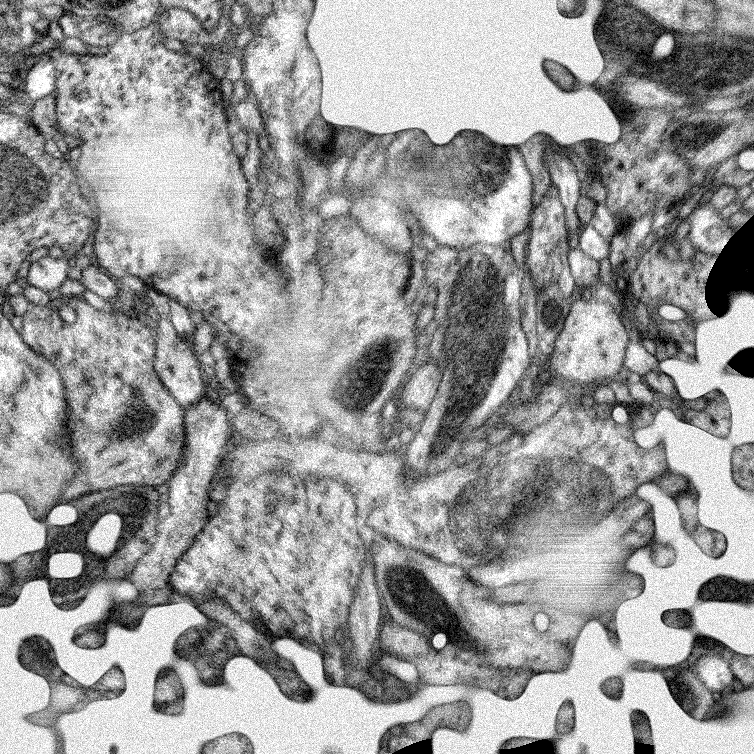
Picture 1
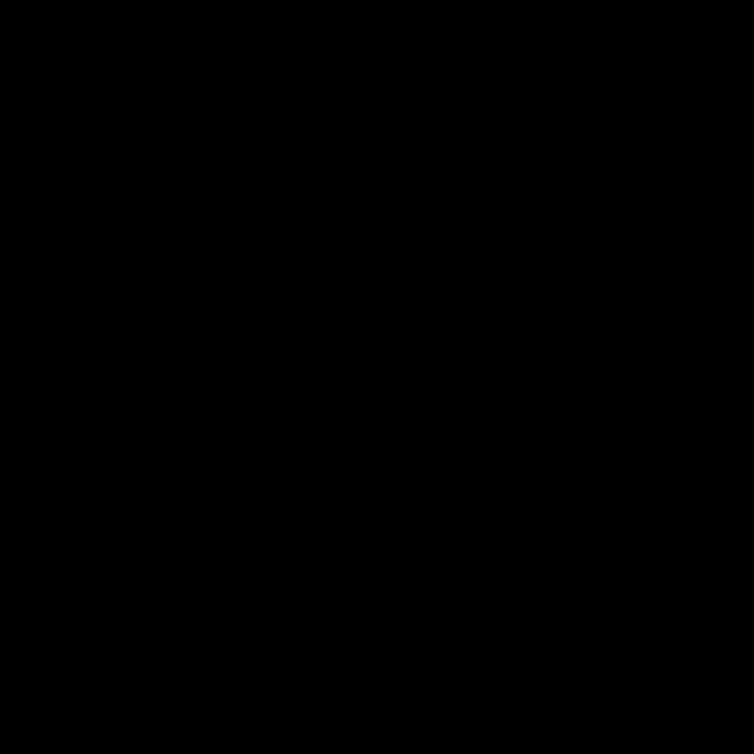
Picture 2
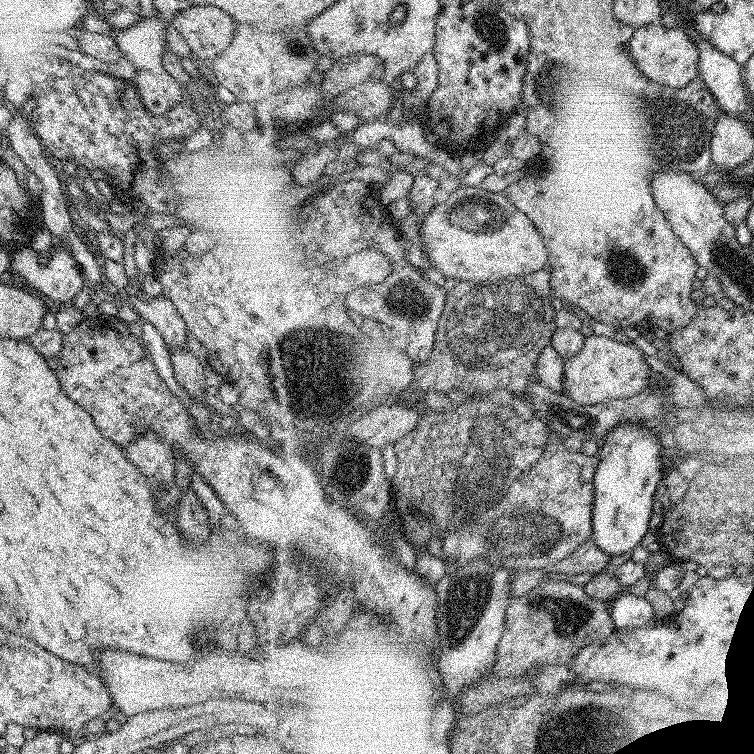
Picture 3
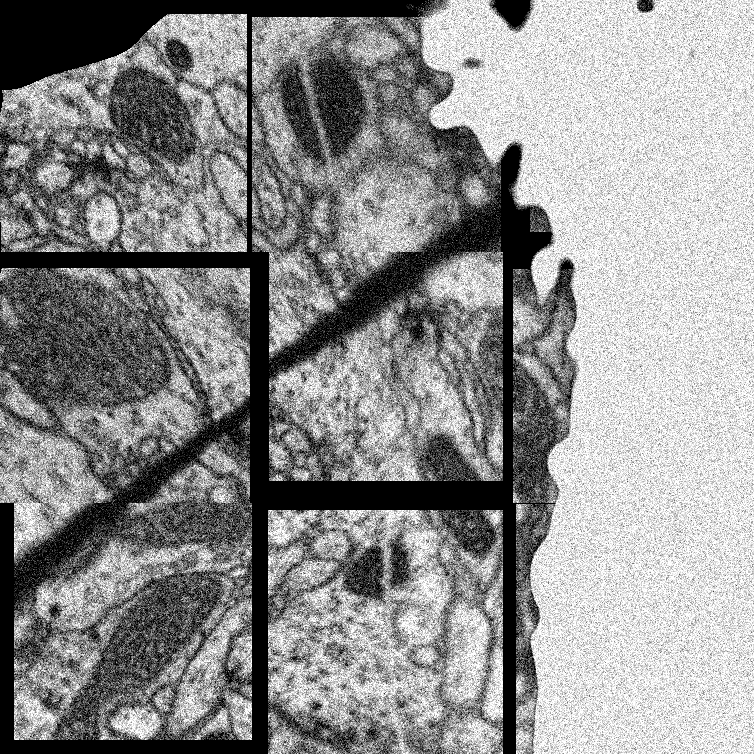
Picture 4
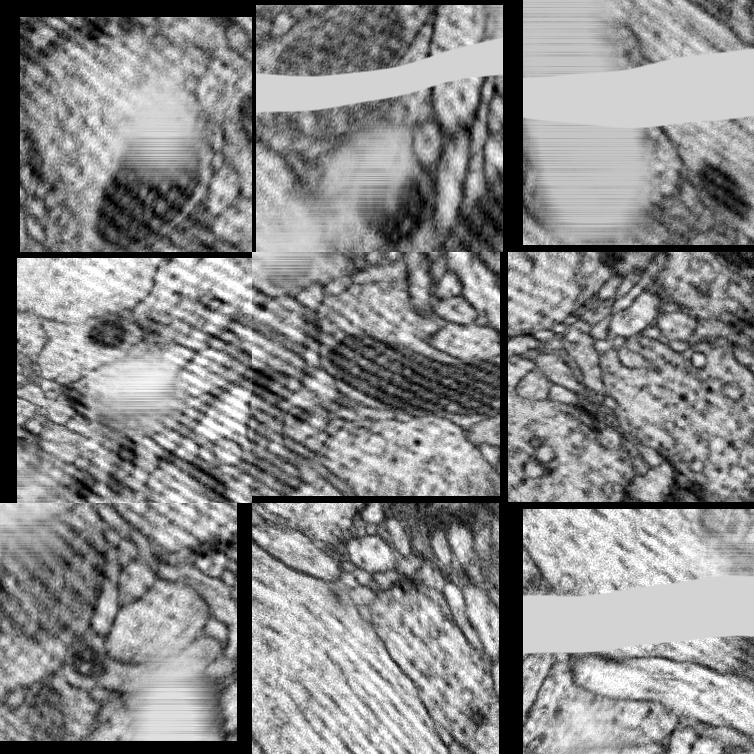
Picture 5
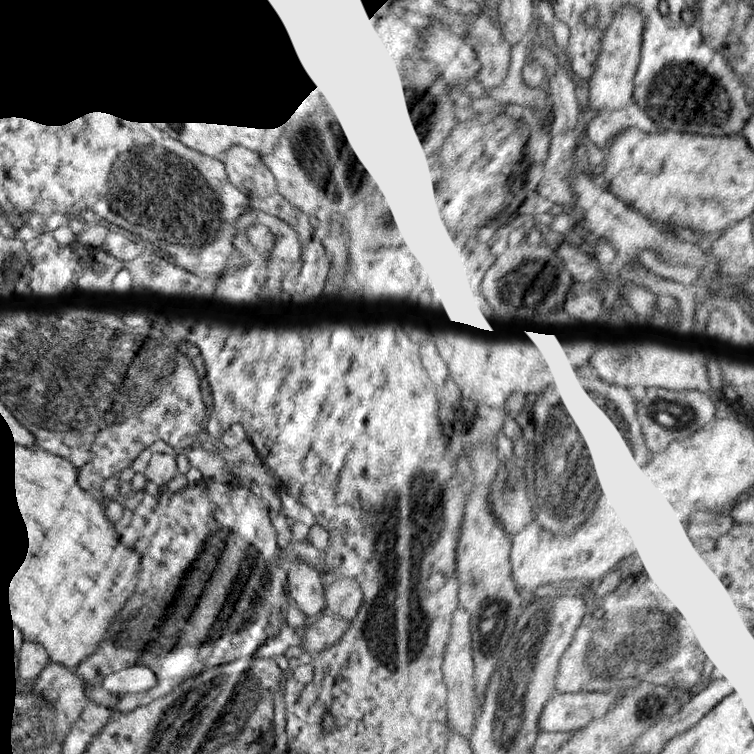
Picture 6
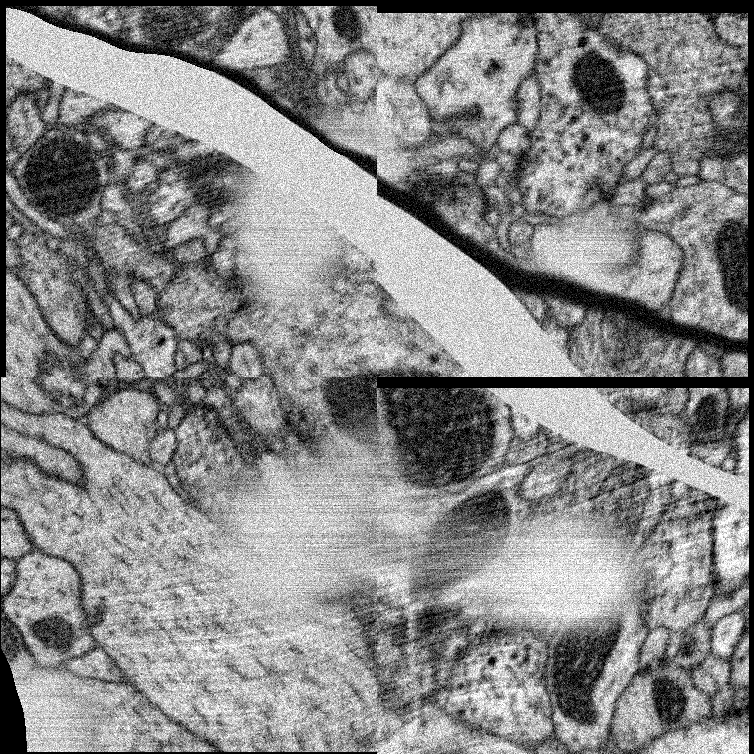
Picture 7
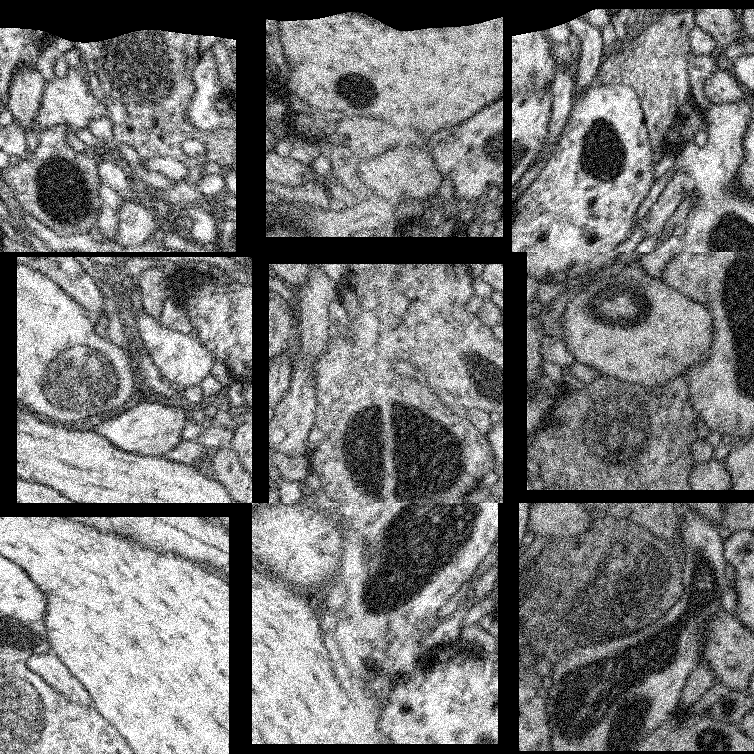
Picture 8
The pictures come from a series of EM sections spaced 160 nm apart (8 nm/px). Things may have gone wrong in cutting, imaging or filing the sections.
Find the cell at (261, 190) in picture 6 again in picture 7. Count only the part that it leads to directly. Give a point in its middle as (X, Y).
(363, 74)

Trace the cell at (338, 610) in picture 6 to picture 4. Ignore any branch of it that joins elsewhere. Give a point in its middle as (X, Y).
(329, 545)

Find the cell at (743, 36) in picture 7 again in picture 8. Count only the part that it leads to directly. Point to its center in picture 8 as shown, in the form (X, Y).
(723, 88)

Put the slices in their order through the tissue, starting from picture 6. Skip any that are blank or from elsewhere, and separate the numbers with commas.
6, 4, 1, 5, 3, 7, 8

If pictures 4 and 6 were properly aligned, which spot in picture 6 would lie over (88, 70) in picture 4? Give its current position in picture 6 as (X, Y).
(86, 156)

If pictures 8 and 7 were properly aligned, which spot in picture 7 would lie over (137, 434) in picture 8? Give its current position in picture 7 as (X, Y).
(142, 423)

